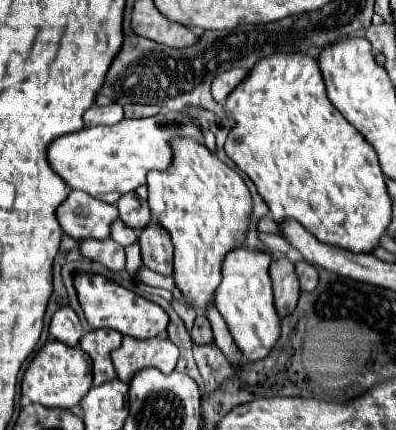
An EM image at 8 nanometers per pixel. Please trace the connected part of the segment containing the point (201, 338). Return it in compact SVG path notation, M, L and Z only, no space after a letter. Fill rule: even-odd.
M200 314L194 322L194 328L190 332L192 340L198 342L198 344L206 344L206 342L212 342L212 326L208 322L208 318L204 314Z

